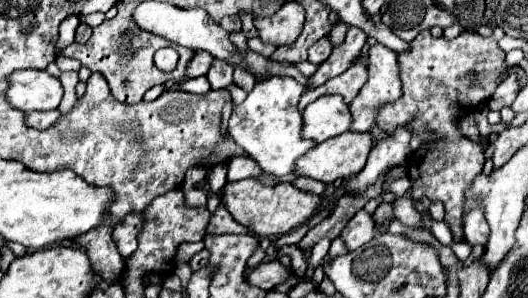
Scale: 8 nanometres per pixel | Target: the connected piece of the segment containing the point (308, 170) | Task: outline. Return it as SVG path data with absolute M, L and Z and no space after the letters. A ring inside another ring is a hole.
M346 131L344 135L336 139L328 139L324 143L318 143L308 151L306 155L300 157L300 163L296 163L296 173L318 179L322 183L334 183L336 179L348 179L356 173L360 173L368 161L368 155L374 147L374 135L372 133L358 133L358 131Z

